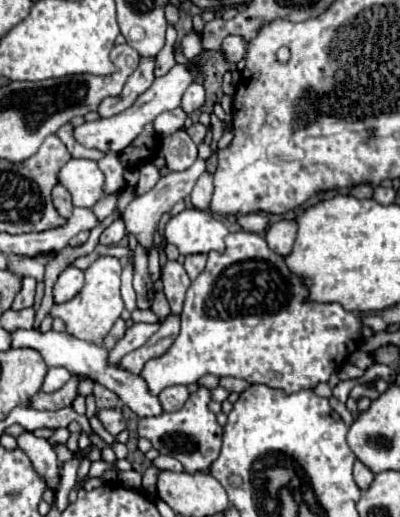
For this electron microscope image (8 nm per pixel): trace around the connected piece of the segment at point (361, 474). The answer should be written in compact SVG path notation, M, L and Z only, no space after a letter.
M355 460L355 466L353 466L353 478L355 478L359 490L363 492L363 490L369 488L369 484L371 484L373 478L375 478L375 474L373 474L373 472L363 464L363 462Z

